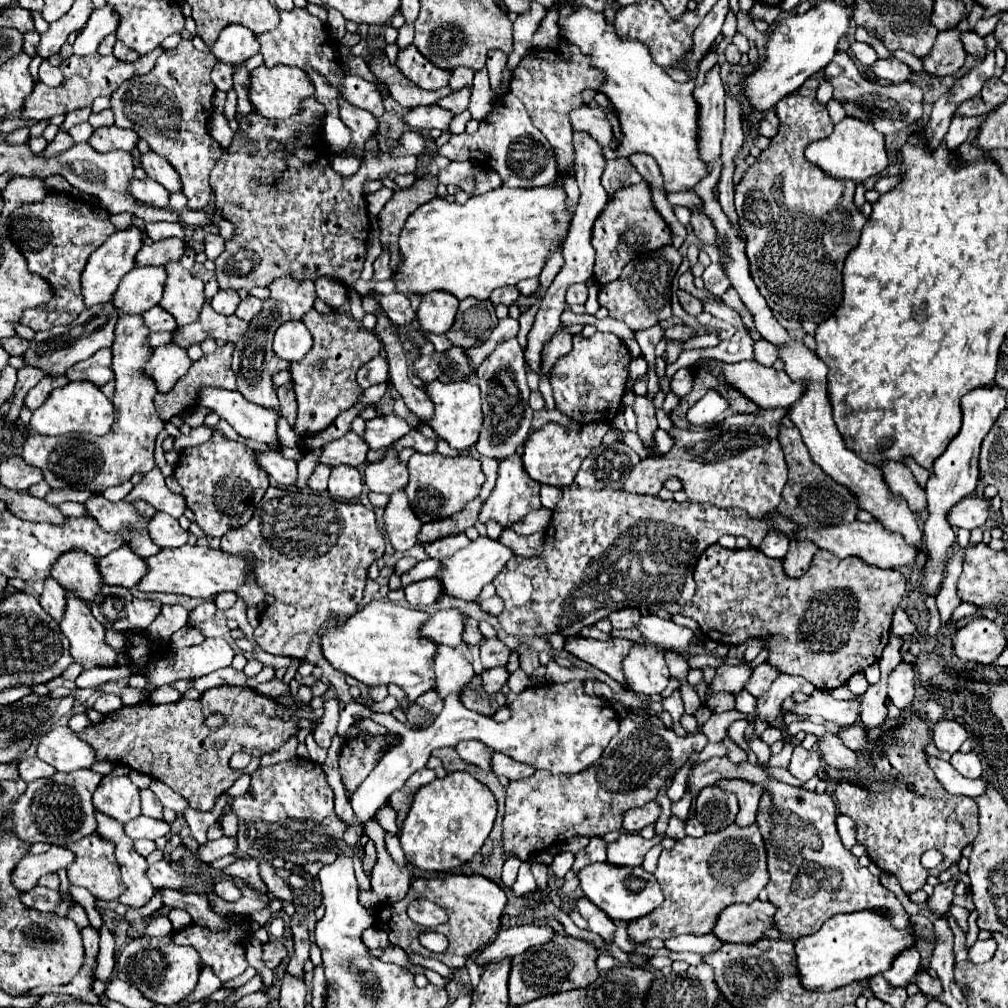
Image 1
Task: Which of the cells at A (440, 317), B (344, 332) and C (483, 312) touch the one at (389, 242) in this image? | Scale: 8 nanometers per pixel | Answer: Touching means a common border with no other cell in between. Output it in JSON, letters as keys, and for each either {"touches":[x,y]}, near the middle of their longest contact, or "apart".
{"A":"apart","B":"apart","C":"apart"}

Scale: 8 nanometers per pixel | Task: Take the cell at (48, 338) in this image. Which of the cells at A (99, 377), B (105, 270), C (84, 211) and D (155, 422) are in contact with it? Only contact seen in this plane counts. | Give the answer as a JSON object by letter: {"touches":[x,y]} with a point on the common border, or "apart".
{"A":{"touches":[85,359]},"B":{"touches":[97,304]},"C":{"touches":[62,324]},"D":{"touches":[114,332]}}

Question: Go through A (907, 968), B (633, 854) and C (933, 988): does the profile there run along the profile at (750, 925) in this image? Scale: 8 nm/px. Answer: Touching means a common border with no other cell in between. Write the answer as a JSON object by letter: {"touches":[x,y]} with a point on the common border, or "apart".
{"A":"apart","B":"apart","C":"apart"}

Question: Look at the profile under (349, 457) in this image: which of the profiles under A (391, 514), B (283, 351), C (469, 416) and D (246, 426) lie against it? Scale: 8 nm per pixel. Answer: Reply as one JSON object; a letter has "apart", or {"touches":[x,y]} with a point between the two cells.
{"A":"apart","B":"apart","C":"apart","D":"apart"}

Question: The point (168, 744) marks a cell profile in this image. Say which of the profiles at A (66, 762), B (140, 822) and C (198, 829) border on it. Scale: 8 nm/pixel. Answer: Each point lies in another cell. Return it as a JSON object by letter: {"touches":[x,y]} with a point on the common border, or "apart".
{"A":{"touches":[87,744]},"B":"apart","C":{"touches":[208,810]}}

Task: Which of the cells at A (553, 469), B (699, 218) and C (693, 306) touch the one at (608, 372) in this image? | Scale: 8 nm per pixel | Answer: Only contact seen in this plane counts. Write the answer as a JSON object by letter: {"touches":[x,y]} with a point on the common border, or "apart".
{"A":{"touches":[596,421]},"B":"apart","C":"apart"}

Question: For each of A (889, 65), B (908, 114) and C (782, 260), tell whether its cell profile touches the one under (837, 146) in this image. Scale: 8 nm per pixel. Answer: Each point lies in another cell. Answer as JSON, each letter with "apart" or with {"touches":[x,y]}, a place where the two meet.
{"A":"apart","B":{"touches":[867,121]},"C":{"touches":[817,164]}}

